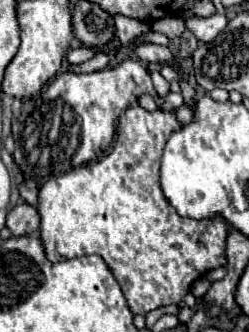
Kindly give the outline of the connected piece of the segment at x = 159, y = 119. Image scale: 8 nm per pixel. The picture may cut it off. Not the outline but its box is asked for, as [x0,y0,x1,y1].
[37,105,227,315]

